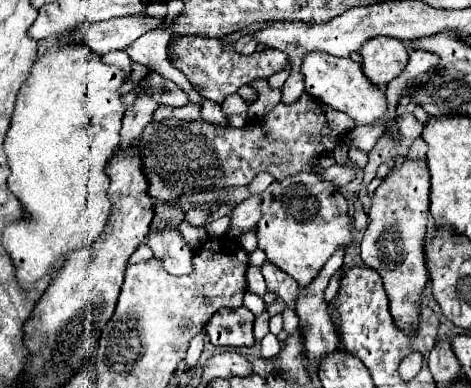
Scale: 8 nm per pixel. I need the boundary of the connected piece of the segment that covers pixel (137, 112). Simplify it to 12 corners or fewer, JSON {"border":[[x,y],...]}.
{"border":[[142,92],[122,118],[120,148],[134,144],[160,104]]}

